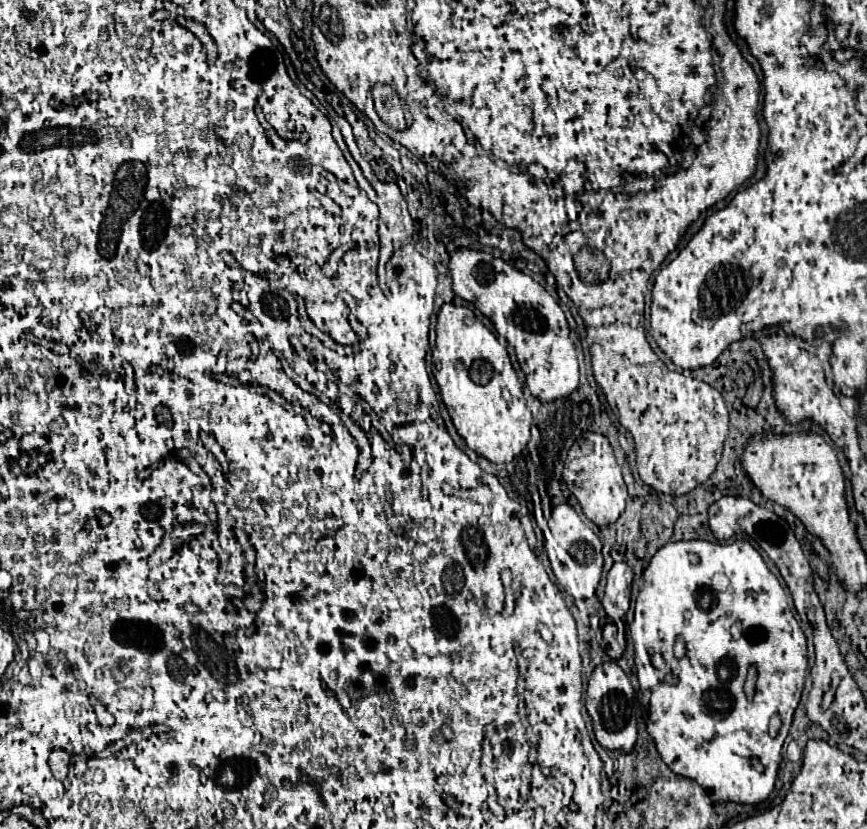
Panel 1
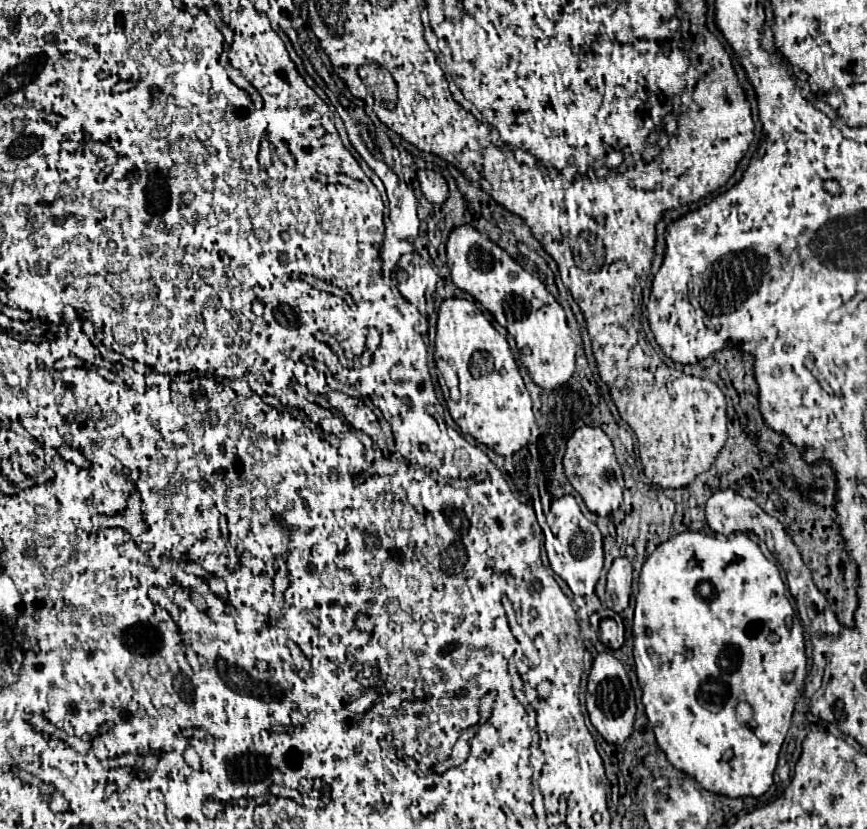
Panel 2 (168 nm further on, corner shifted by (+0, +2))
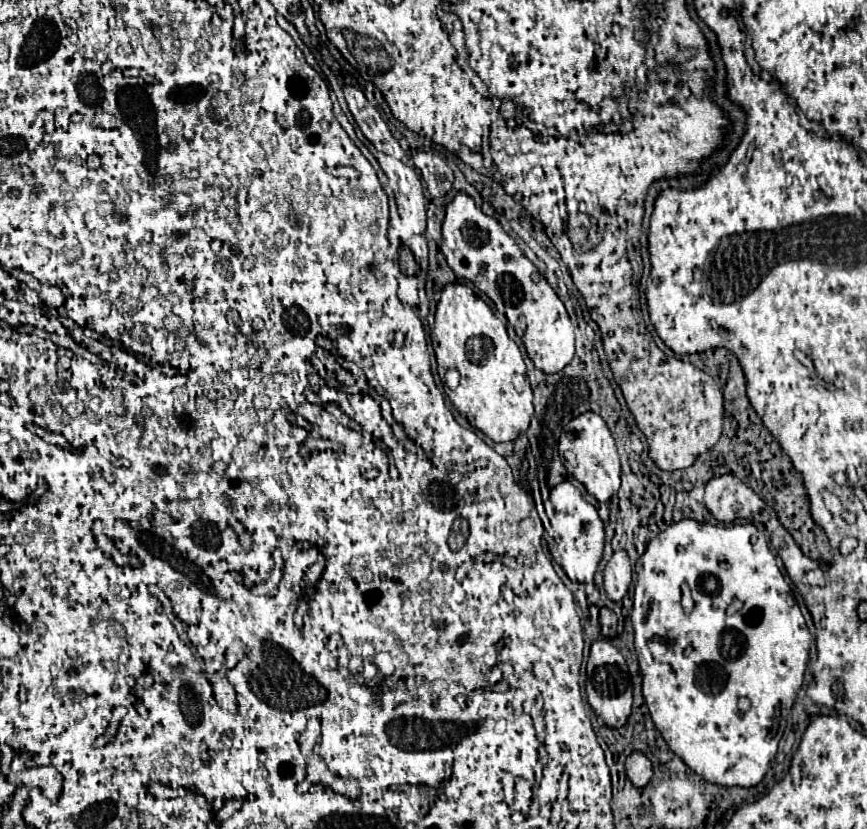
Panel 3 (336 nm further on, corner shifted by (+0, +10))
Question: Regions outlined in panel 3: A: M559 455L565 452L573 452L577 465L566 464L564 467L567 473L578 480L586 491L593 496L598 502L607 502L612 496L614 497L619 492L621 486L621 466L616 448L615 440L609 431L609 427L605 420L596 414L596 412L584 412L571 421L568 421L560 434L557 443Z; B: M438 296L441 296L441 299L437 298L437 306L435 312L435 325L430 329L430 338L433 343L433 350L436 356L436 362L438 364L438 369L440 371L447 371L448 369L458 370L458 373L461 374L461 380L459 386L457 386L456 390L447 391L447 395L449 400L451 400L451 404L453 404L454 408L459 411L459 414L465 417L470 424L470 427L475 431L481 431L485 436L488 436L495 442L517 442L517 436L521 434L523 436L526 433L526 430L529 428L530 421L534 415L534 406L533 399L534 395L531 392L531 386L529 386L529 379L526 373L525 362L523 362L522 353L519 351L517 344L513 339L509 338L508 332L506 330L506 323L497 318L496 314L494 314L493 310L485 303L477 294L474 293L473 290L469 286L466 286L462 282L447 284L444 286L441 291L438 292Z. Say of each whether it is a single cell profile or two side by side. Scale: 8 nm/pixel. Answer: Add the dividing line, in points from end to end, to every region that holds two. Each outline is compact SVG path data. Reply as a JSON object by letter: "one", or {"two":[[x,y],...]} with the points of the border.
{"A":"one","B":"one"}

